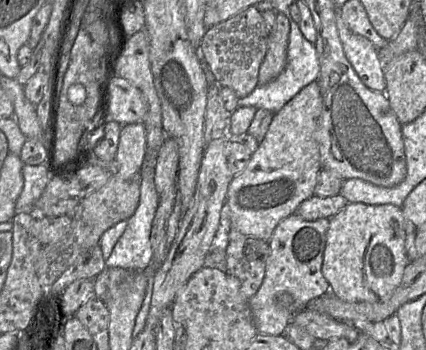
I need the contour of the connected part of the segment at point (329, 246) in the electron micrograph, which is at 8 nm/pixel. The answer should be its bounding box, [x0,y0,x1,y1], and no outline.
[321,203,409,303]

